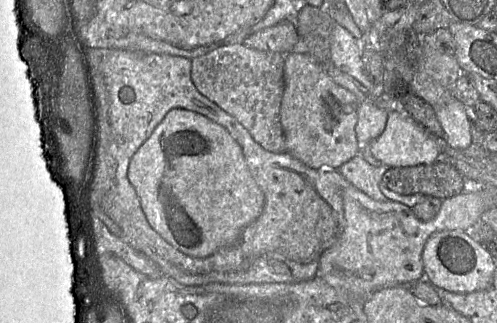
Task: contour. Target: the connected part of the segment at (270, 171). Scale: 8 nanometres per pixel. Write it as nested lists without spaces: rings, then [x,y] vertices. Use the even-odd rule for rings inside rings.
[[[83,48],[90,81],[95,113],[95,143],[93,172],[90,185],[90,203],[108,229],[152,259],[164,276],[183,285],[251,283],[299,283],[317,275],[322,245],[333,237],[339,237],[346,225],[343,191],[353,185],[338,169],[314,169],[287,152],[273,153],[259,145],[248,130],[232,115],[202,95],[191,79],[192,60],[164,54],[142,53],[115,48]],[[172,109],[185,109],[198,113],[224,127],[242,148],[247,166],[264,193],[265,203],[260,216],[244,229],[239,240],[205,258],[183,253],[168,243],[149,223],[136,189],[128,177],[129,164],[151,136],[155,128]]]

